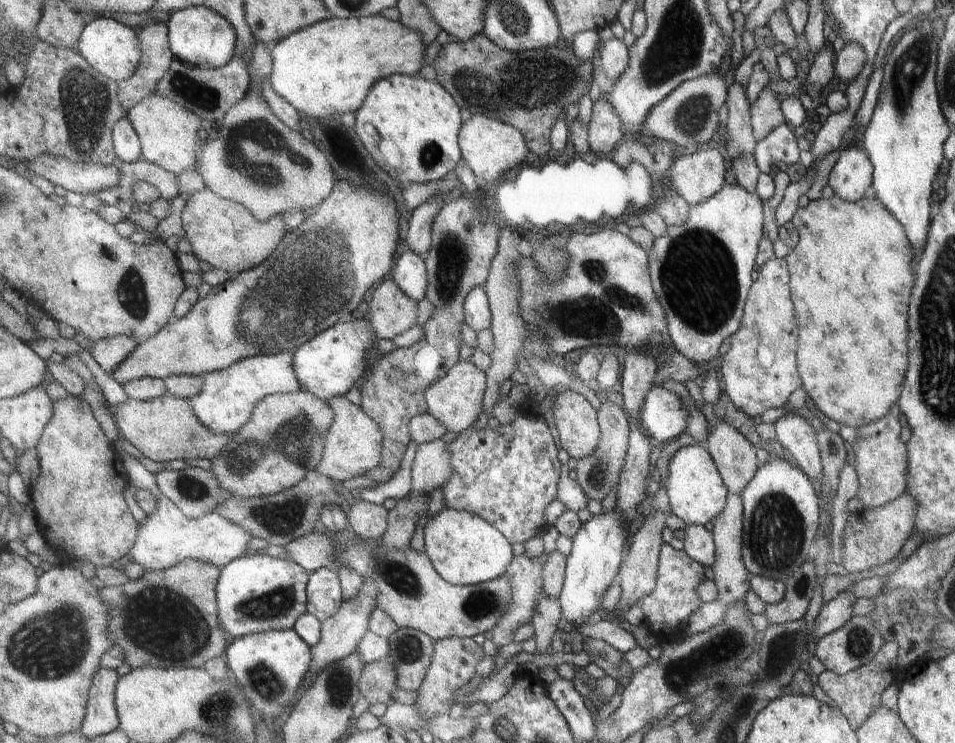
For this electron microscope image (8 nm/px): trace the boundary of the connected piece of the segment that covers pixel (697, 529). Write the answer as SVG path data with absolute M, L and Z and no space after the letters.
M687 525L684 550L694 557L700 566L711 567L717 561L716 543L711 530L704 526Z

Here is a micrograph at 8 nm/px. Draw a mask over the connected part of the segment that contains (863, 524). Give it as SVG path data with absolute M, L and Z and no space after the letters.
M908 492L902 493L891 503L878 509L862 509L849 513L842 550L844 568L850 574L860 574L896 558L900 550L903 550L906 540L916 532L914 516L916 516L916 500Z

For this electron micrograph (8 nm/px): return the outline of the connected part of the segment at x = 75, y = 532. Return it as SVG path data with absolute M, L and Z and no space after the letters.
M69 395L54 404L56 418L46 428L45 437L38 446L41 474L35 485L30 487L32 502L37 508L38 525L54 548L64 554L88 560L96 567L114 567L122 560L138 540L138 520L132 514L124 492L128 471L122 460L123 454L114 445L114 437L96 418L90 402L84 396Z

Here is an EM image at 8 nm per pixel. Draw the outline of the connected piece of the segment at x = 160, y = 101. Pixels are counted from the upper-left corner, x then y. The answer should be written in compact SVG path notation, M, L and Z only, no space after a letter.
M154 94L146 98L144 102L137 104L129 112L129 117L142 139L143 155L150 162L158 164L178 176L190 168L192 170L199 168L203 143L198 132L202 129L212 128L195 112L185 106L180 106L172 99Z

